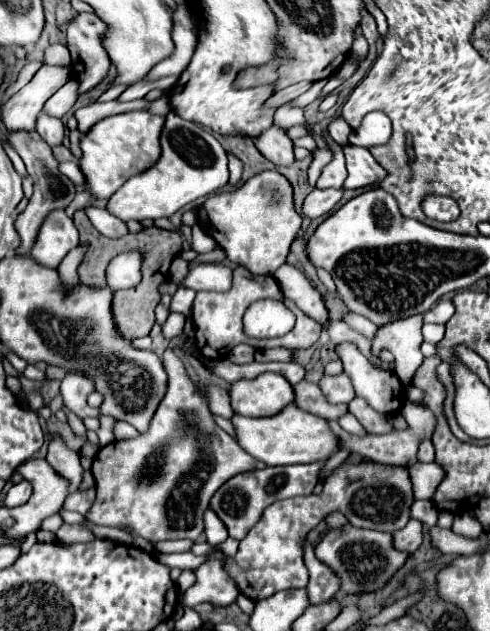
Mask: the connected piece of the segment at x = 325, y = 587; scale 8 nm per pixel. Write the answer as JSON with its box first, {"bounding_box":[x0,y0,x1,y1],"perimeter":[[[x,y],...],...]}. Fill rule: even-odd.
{"bounding_box":[302,539,338,605],"perimeter":[[[308,539],[302,543],[302,551],[306,569],[310,573],[310,583],[306,585],[310,605],[322,605],[330,601],[332,595],[338,591],[338,577],[334,575],[334,571],[330,571],[330,567],[314,557],[314,545]]]}

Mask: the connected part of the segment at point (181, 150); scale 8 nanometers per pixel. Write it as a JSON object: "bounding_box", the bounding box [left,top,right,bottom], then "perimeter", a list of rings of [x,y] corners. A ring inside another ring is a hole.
{"bounding_box":[106,111,228,223],"perimeter":[[[170,111],[166,115],[166,123],[162,127],[162,135],[160,135],[160,145],[162,145],[162,155],[158,159],[156,165],[148,167],[144,173],[130,177],[110,199],[106,209],[122,219],[124,223],[128,223],[130,219],[134,221],[144,221],[144,219],[160,219],[160,217],[170,217],[176,211],[180,211],[184,205],[196,201],[198,197],[210,195],[218,189],[222,189],[228,183],[228,159],[226,159],[226,151],[224,147],[218,143],[218,139],[204,127],[200,127],[198,123],[186,121],[180,115],[176,115],[174,111]]]}

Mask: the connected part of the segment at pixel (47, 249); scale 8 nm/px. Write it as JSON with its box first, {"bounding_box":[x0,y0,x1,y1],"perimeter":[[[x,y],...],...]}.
{"bounding_box":[32,211,80,269],"perimeter":[[[52,211],[42,223],[42,231],[32,247],[32,257],[44,267],[56,269],[66,251],[80,243],[74,221],[64,211]]]}

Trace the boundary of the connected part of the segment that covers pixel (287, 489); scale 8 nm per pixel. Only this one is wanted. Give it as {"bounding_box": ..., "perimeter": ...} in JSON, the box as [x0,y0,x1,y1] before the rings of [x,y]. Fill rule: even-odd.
{"bounding_box":[210,461,324,541],"perimeter":[[[324,461],[310,463],[310,465],[290,465],[290,467],[266,467],[262,471],[250,471],[228,479],[212,497],[210,507],[220,515],[224,525],[228,527],[230,537],[242,541],[250,527],[260,519],[264,507],[274,501],[296,497],[296,495],[310,495],[314,485],[318,483],[318,471],[324,467]]]}

